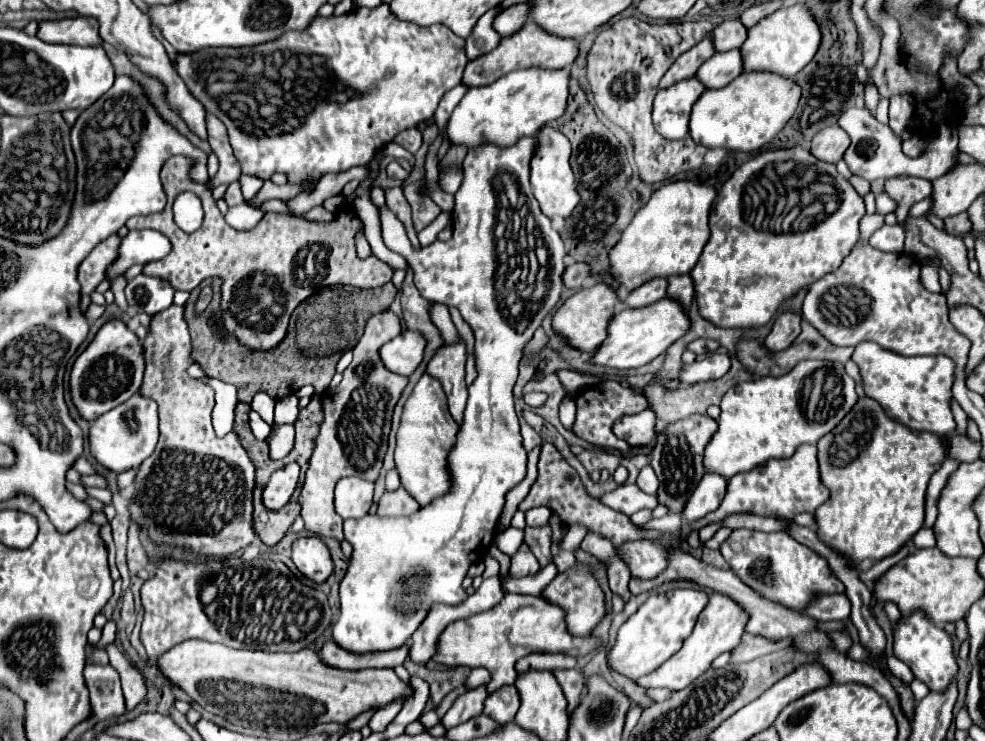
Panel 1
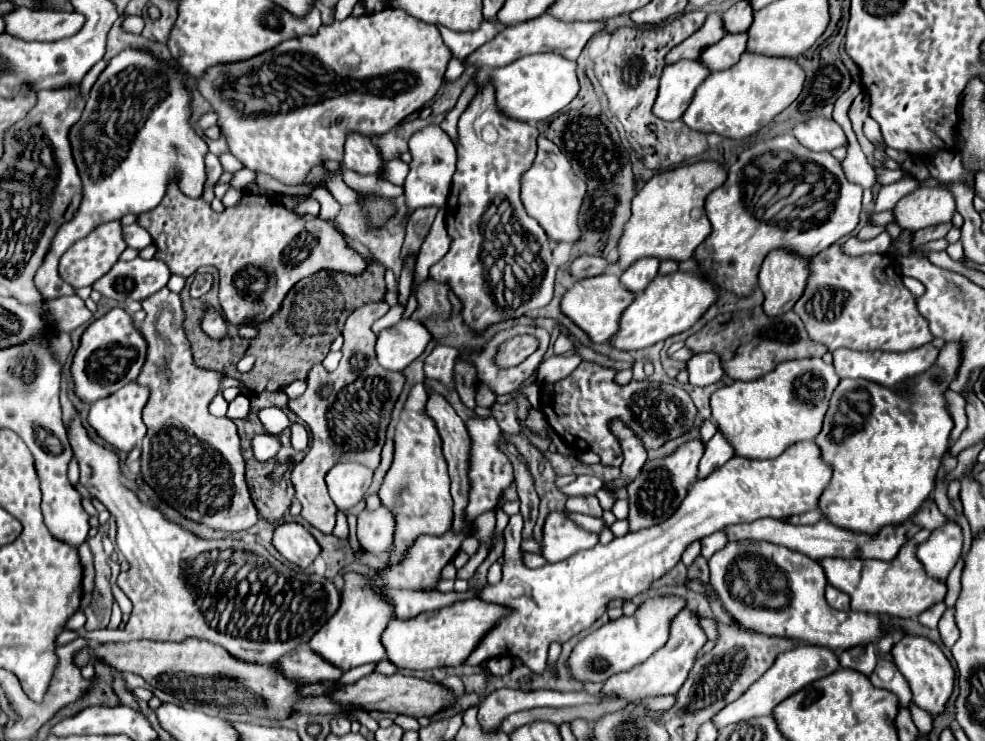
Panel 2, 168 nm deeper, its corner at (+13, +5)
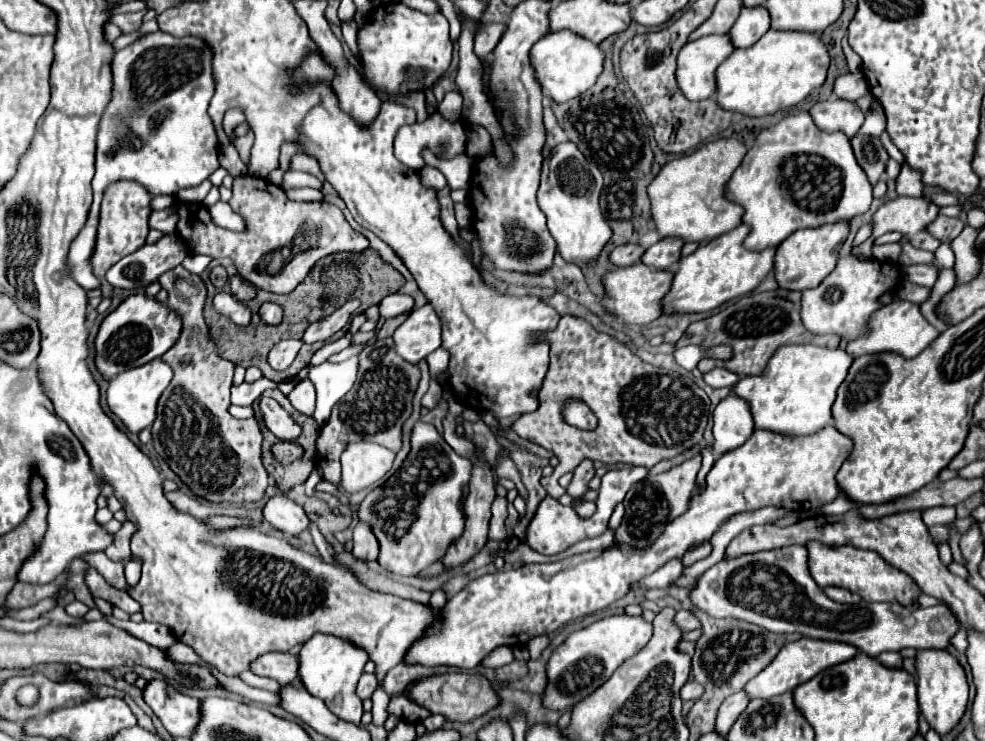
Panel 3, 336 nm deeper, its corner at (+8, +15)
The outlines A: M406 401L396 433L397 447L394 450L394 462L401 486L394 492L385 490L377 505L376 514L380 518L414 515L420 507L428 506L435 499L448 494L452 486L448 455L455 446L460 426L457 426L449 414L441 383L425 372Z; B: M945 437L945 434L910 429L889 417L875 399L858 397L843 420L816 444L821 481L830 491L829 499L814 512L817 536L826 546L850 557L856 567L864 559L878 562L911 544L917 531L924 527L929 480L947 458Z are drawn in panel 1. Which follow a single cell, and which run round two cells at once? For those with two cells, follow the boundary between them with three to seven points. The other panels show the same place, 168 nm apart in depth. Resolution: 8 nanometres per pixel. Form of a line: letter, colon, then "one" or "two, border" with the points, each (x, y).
A: two, border (402, 485), (402, 488), (420, 506)
B: one

